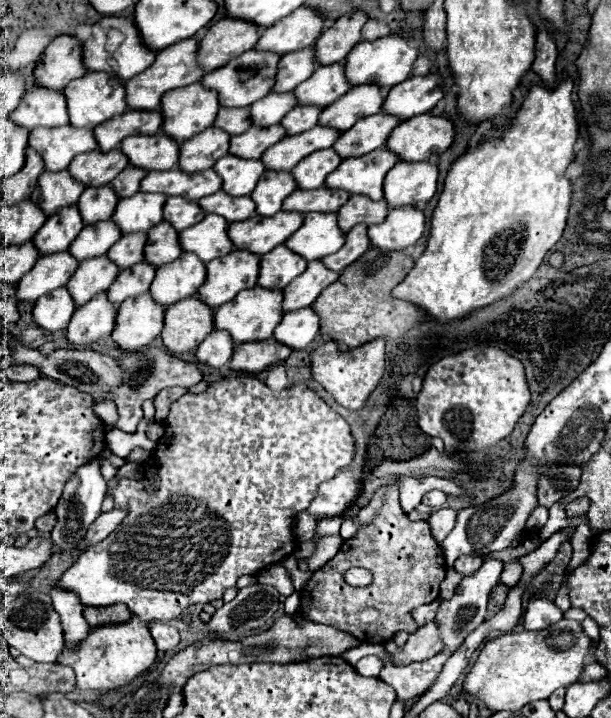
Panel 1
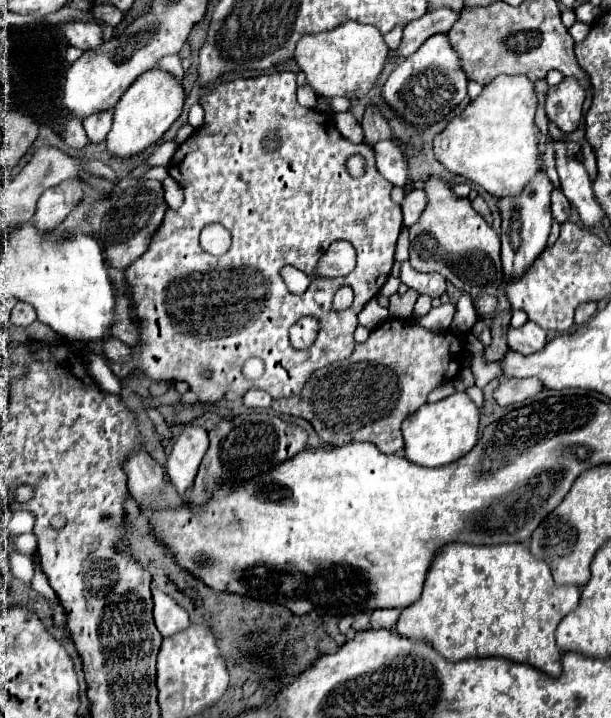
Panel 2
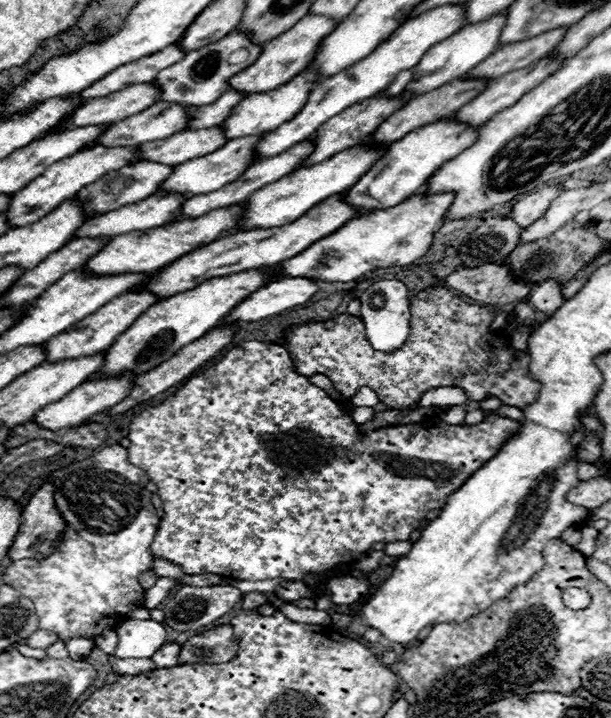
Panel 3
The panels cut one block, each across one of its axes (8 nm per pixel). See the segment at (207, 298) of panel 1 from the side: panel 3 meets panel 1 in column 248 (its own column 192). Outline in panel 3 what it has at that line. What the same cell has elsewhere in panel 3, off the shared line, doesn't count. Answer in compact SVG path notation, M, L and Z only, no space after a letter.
M344 192L334 194L334 198L326 198L314 206L314 210L308 210L298 222L290 222L290 226L274 226L274 228L254 228L254 230L242 230L236 234L228 234L226 238L220 238L218 242L212 242L210 246L202 246L202 250L194 250L194 254L186 254L186 258L178 258L174 266L168 266L166 270L160 270L158 274L152 274L152 280L148 282L146 290L154 292L162 298L170 298L174 294L186 292L202 284L204 280L228 276L252 268L262 266L276 266L302 250L306 250L310 244L318 242L320 238L330 236L338 228L342 228L348 220L356 216L356 210L344 202Z

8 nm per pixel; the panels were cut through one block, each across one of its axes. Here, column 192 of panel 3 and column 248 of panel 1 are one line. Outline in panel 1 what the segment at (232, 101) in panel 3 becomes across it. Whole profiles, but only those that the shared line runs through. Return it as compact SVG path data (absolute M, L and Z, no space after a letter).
M220 108L214 126L226 130L230 136L238 136L252 126L252 118L250 118L248 110L224 110L224 108Z

